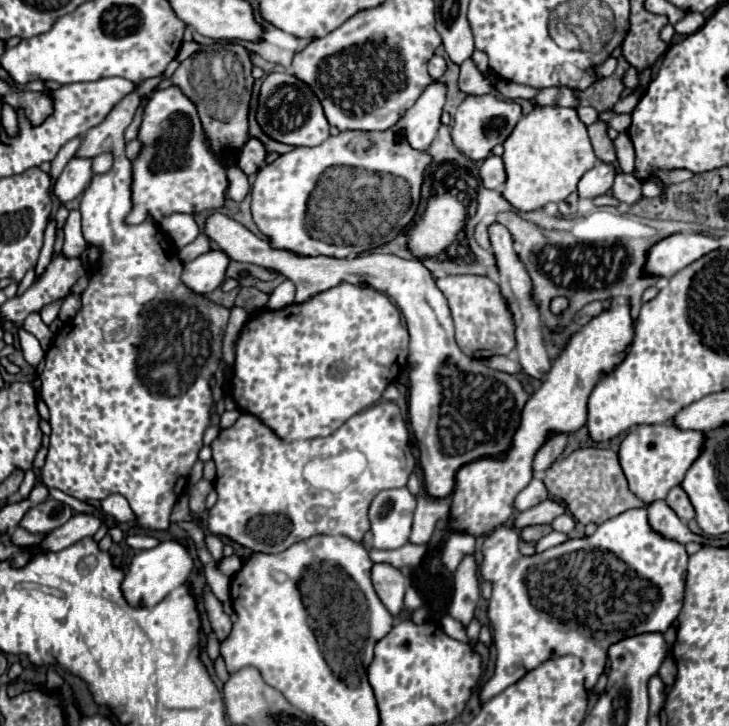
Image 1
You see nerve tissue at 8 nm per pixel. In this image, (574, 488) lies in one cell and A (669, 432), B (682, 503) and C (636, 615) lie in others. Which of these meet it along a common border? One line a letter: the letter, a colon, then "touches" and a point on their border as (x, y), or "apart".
A: touches (627, 481)
B: apart
C: touches (621, 513)

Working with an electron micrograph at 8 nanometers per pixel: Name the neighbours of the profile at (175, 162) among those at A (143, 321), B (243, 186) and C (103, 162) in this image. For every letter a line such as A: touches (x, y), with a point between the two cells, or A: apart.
A: touches (132, 203)
B: touches (227, 180)
C: apart

